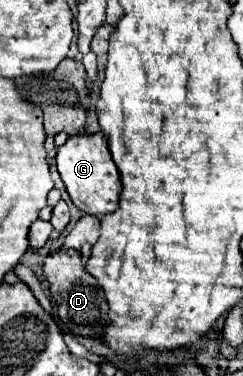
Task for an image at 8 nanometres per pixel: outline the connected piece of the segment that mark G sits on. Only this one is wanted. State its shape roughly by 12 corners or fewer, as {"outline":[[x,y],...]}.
{"outline":[[103,131],[57,151],[57,171],[77,209],[117,209],[121,179]]}

